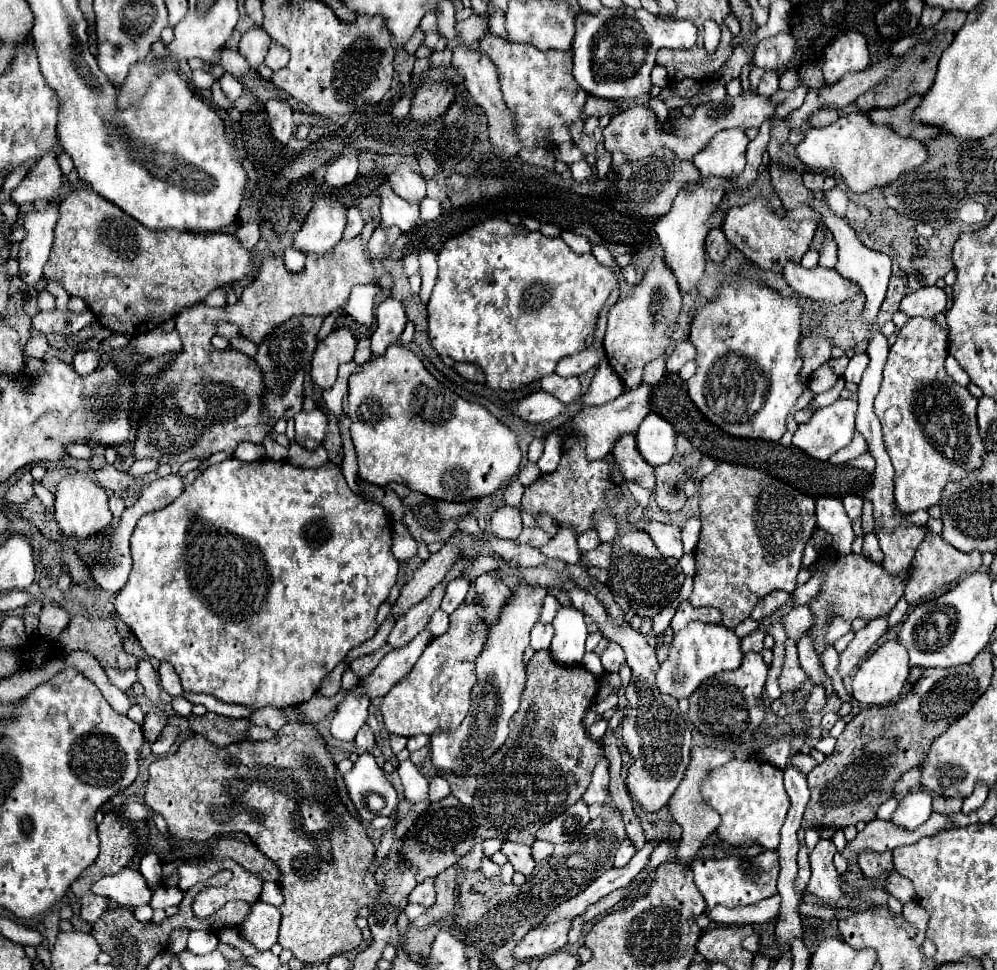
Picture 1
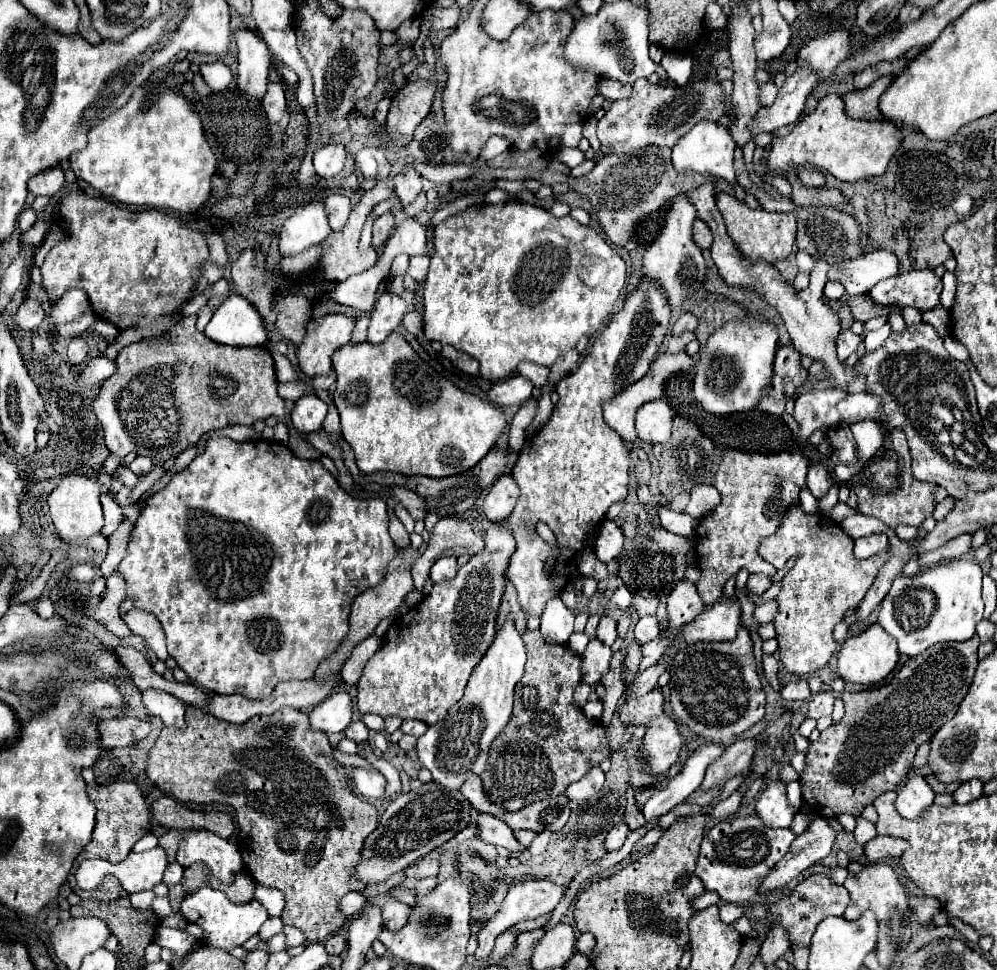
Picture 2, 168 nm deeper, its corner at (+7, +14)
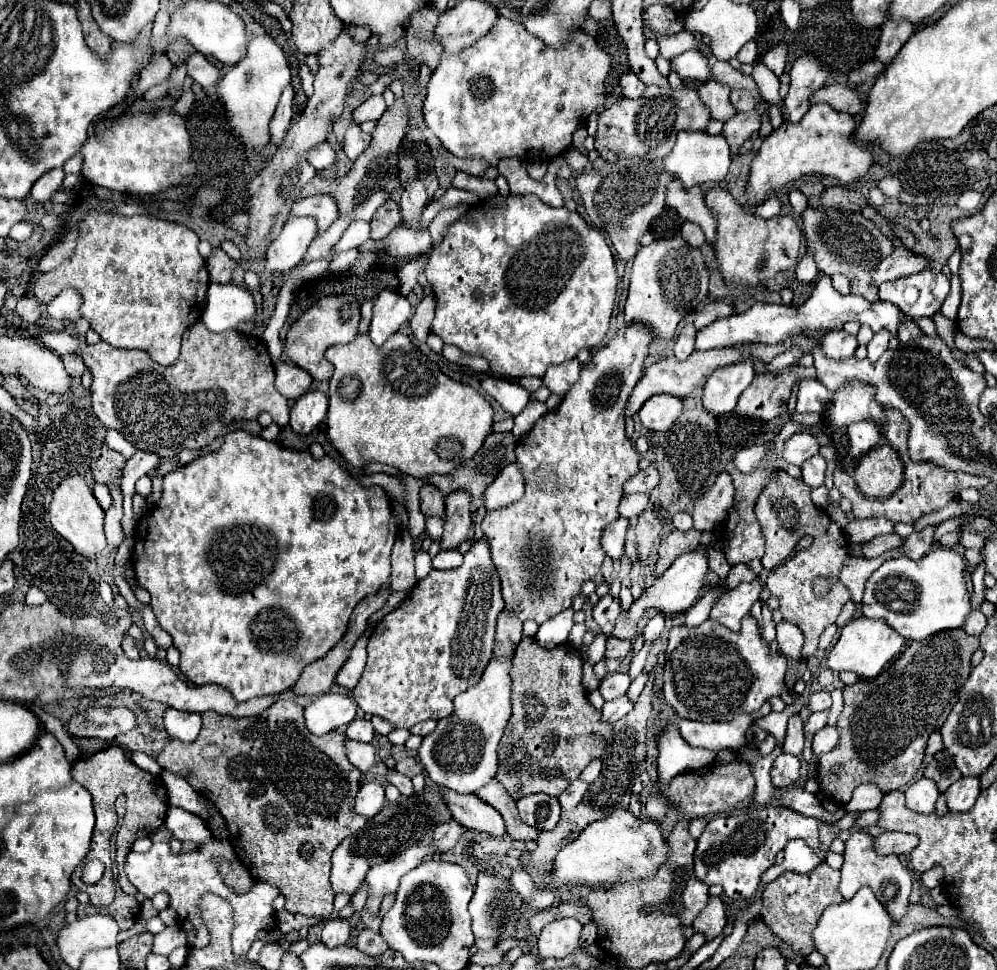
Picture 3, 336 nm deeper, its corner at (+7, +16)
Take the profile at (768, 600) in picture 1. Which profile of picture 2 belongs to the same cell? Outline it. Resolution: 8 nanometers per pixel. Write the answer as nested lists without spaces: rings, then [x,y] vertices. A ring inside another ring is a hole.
[[[750,574],[748,584],[746,584],[746,588],[748,588],[750,592],[754,592],[754,594],[766,592],[768,586],[770,586],[770,578],[764,576],[764,574]]]

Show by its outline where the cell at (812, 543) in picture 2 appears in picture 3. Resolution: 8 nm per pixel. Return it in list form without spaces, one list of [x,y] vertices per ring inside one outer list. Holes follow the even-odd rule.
[[[776,472],[774,478],[770,480],[770,484],[760,494],[756,508],[754,508],[756,518],[762,526],[764,538],[766,538],[766,554],[762,558],[762,564],[766,570],[772,570],[766,580],[766,586],[768,586],[770,594],[780,600],[782,618],[802,630],[804,646],[802,646],[800,654],[804,660],[808,660],[816,654],[818,640],[820,640],[822,632],[830,624],[836,622],[842,606],[848,600],[852,600],[850,590],[838,582],[834,584],[832,592],[826,598],[818,598],[812,592],[812,580],[816,580],[818,576],[826,576],[826,578],[836,580],[836,576],[840,574],[844,560],[850,556],[850,552],[848,552],[848,540],[846,540],[844,532],[838,528],[838,524],[832,522],[824,510],[820,510],[812,504],[810,490],[812,490],[810,486],[792,478],[790,474]],[[804,536],[814,538],[812,546],[804,552],[796,552],[790,560],[786,560],[792,554],[792,550],[796,548],[798,540]]]

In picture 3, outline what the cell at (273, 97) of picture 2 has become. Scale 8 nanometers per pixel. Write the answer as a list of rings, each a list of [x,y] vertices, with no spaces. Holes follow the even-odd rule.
[[[288,84],[284,90],[282,90],[282,96],[280,96],[280,102],[278,102],[278,108],[270,120],[270,134],[272,134],[272,142],[278,146],[282,144],[284,136],[286,136],[286,128],[292,120],[292,100],[294,100],[294,90],[292,86]]]

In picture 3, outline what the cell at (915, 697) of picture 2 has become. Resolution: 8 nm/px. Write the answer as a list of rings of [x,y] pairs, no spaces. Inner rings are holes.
[[[964,630],[938,632],[928,640],[912,642],[908,650],[894,662],[894,668],[886,668],[876,680],[858,680],[852,686],[844,686],[844,710],[838,718],[838,746],[822,754],[818,760],[818,782],[824,796],[840,806],[850,802],[852,790],[862,782],[872,782],[882,792],[898,790],[906,786],[924,760],[926,740],[932,732],[940,730],[958,702],[958,694],[970,676],[970,658],[980,646],[978,636],[970,636]]]

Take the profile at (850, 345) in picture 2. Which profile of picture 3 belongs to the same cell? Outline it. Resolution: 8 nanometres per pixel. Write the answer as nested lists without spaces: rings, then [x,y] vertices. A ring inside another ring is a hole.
[[[830,330],[824,334],[822,348],[824,354],[830,358],[848,358],[858,348],[858,342],[856,336],[848,334],[846,330]]]

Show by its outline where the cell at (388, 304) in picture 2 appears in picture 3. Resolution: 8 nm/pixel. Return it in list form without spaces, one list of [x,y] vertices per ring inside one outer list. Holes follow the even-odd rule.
[[[382,290],[374,302],[374,314],[368,332],[372,342],[382,346],[388,336],[398,332],[398,328],[410,320],[410,310],[412,306],[402,294]]]

